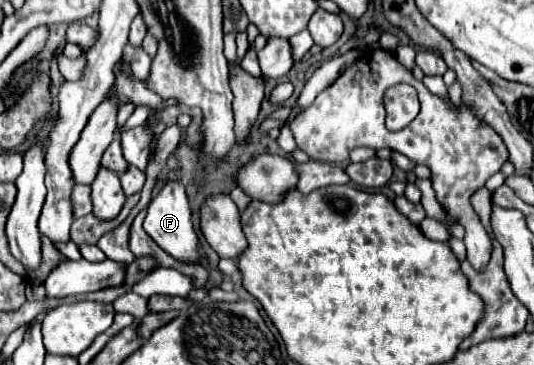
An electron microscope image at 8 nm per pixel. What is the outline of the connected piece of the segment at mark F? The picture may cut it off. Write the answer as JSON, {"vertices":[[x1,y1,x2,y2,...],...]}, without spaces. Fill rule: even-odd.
{"vertices":[[181,181,175,183,165,183,151,199,147,207,147,217,143,223,145,231,157,241,161,249,165,249,169,255,173,255,179,261,199,261,201,253,197,249,197,235,193,231,191,223,191,209,189,209,189,199,185,193,185,185]]}

